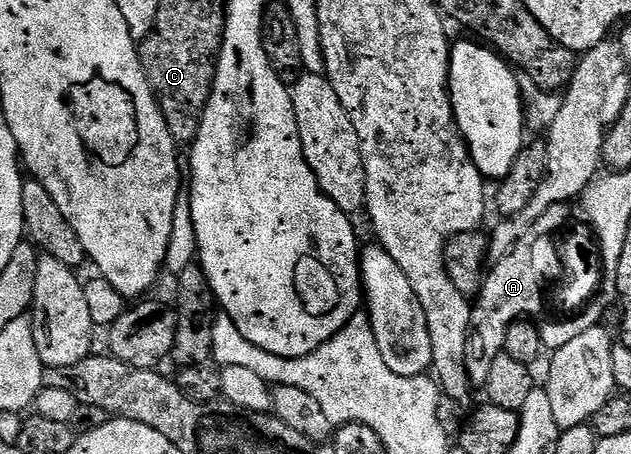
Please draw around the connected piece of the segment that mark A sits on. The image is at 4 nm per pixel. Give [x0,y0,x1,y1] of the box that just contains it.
[466,203,571,388]

